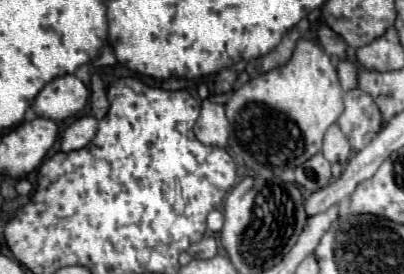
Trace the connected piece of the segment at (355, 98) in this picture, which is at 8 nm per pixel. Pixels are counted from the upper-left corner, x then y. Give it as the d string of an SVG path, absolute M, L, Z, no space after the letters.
M361 89L347 91L343 101L345 111L339 117L339 127L349 139L351 149L357 153L383 129L383 115L373 97Z

